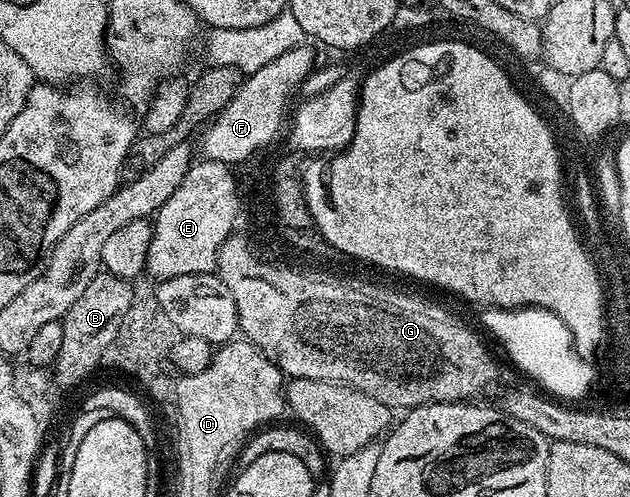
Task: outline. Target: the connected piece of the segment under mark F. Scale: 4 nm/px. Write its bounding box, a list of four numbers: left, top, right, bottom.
[202,44,315,166]

